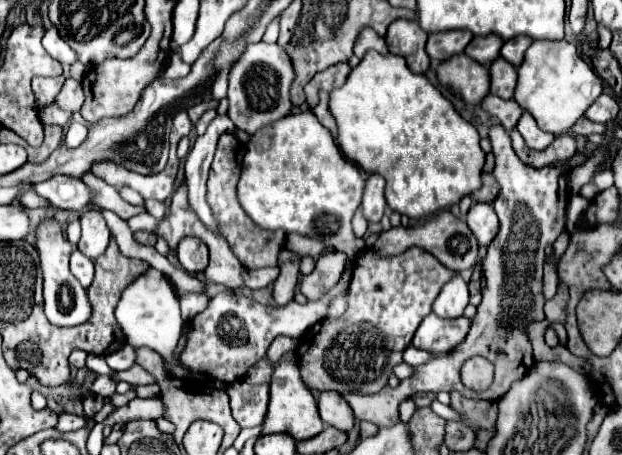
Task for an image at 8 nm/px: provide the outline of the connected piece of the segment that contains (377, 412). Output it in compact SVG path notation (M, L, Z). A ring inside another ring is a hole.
M492 124L490 134L492 152L496 158L492 176L496 178L500 192L494 202L494 210L500 218L500 232L488 246L488 254L482 260L482 302L472 318L466 338L446 354L432 354L426 364L414 366L414 374L402 380L396 388L382 388L382 392L364 396L356 392L346 394L346 402L352 406L358 420L368 420L376 426L394 426L398 422L398 406L404 398L412 398L418 392L452 392L458 390L468 398L500 400L512 386L530 372L532 344L528 338L528 326L536 320L544 320L544 280L542 266L546 258L548 242L556 242L558 234L566 226L568 204L568 168L532 168L526 166L512 150L512 142L502 124ZM470 356L484 356L494 364L494 382L488 392L472 392L461 382L460 370Z

